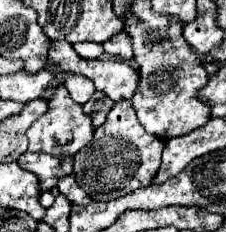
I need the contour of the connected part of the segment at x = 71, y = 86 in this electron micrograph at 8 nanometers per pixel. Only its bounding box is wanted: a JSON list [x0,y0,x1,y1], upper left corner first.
[65,74,95,104]

